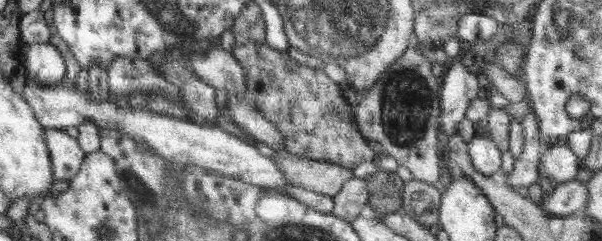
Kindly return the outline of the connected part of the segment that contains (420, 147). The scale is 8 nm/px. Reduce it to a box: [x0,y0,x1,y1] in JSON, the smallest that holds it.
[352,47,441,186]

